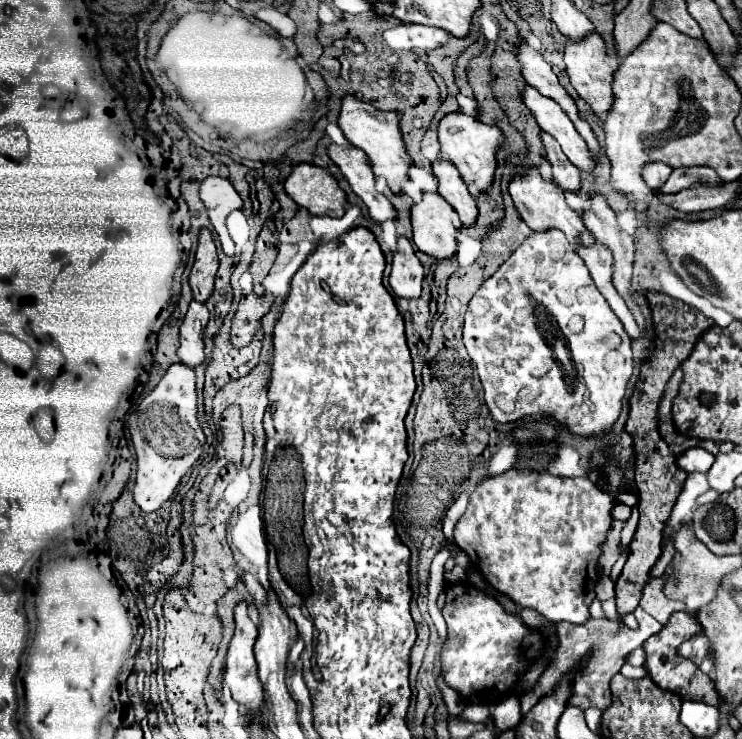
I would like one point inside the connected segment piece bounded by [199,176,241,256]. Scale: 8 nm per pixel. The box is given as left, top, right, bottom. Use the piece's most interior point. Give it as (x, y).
(219, 197)

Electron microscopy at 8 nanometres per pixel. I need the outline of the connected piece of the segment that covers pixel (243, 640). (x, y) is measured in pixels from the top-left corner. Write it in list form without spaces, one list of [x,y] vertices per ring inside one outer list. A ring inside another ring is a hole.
[[[239,602],[235,606],[235,624],[237,624],[237,628],[235,628],[235,634],[229,642],[227,660],[225,660],[225,678],[227,678],[227,684],[231,688],[233,700],[239,702],[239,712],[243,716],[247,716],[247,714],[261,712],[263,688],[261,688],[261,682],[259,682],[259,676],[257,676],[257,660],[255,660],[255,654],[253,654],[253,644],[255,644],[255,638],[257,638],[257,626],[249,618],[245,602]]]

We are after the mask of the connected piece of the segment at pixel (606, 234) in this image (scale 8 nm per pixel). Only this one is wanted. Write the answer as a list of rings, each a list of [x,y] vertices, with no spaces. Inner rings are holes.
[[[601,192],[589,194],[589,208],[581,210],[581,220],[583,220],[585,228],[587,228],[595,238],[599,238],[603,244],[609,246],[609,250],[611,250],[611,254],[613,254],[613,286],[615,286],[617,292],[625,298],[625,302],[627,302],[627,306],[631,308],[635,320],[637,320],[637,324],[639,324],[639,328],[645,330],[645,318],[641,316],[637,304],[635,304],[633,298],[629,296],[629,282],[631,282],[631,274],[633,274],[633,252],[635,252],[633,238],[631,238],[627,232],[623,232],[623,228],[621,228],[619,222],[617,222],[617,214],[609,208],[609,204],[607,204],[607,200],[605,200],[605,196],[603,196]]]

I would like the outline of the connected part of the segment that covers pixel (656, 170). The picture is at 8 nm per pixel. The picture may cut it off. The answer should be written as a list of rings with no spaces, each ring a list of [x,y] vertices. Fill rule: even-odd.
[[[647,162],[641,172],[643,172],[641,176],[649,188],[659,188],[671,176],[673,170],[663,162]]]

